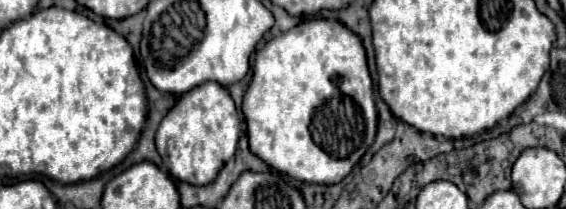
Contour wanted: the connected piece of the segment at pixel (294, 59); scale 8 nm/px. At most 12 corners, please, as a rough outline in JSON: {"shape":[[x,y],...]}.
{"shape":[[310,19],[270,39],[250,151],[340,183],[376,137],[362,41]]}

